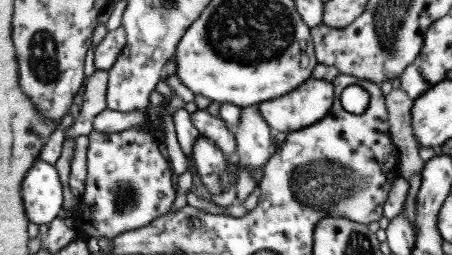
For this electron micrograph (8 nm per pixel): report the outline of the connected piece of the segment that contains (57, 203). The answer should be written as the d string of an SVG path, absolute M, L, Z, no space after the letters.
M42 160L32 164L22 181L22 199L29 223L40 226L63 215L63 188L55 165Z

